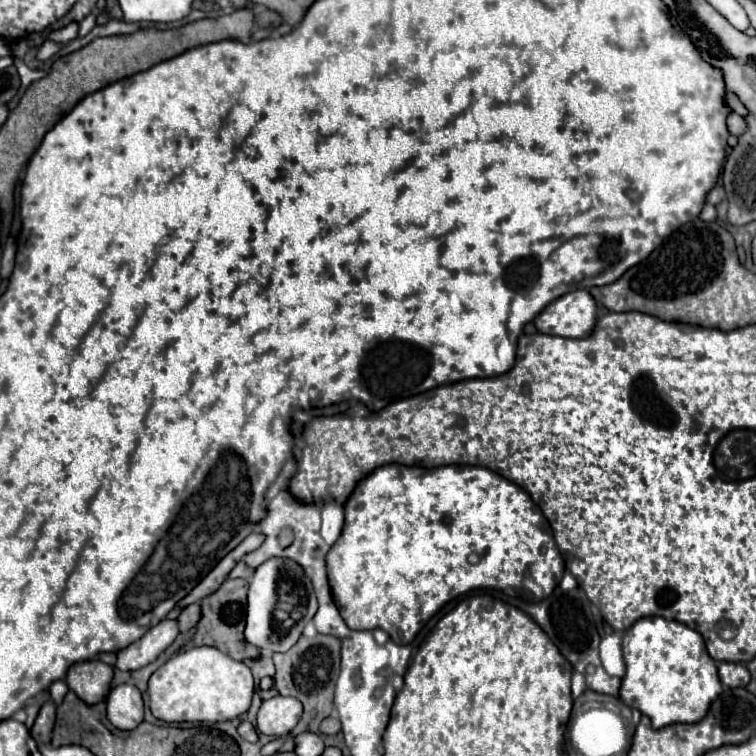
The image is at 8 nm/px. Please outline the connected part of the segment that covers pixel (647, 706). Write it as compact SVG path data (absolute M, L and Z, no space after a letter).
M644 617L624 631L622 651L626 675L620 687L620 699L648 715L654 729L672 723L698 723L710 703L722 693L716 661L708 655L698 631L680 621L664 617Z

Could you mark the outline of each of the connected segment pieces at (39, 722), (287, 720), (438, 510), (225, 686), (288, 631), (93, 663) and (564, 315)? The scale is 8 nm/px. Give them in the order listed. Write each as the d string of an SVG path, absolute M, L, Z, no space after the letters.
M46 701L34 721L32 727L32 737L36 743L50 743L52 737L52 727L54 727L54 719L56 719L56 705L52 701Z
M272 697L262 701L258 711L258 731L272 737L282 737L290 733L302 715L302 703L294 697Z
M384 465L370 473L350 495L348 503L344 505L346 521L340 539L332 545L332 549L326 555L326 565L328 565L328 581L332 589L332 597L340 609L342 619L350 629L356 631L372 631L372 629L384 629L390 639L396 645L406 645L412 643L416 633L420 631L422 623L428 621L442 609L448 601L474 591L474 589L498 589L498 591L518 591L524 587L526 581L526 593L532 597L532 601L542 601L542 597L548 597L552 593L552 587L560 583L564 575L564 561L562 555L556 547L556 541L550 533L550 527L546 525L546 519L538 505L530 499L526 491L522 491L518 485L512 481L500 477L498 473L486 469L486 467L460 467L460 465L450 465L450 467L436 467L436 469L420 469L420 467L404 467L404 465Z
M192 647L168 659L148 681L150 711L166 723L210 721L222 723L244 715L250 709L256 683L250 667L234 661L216 647Z
M280 557L268 559L256 569L250 581L244 637L250 645L258 647L260 651L270 649L284 653L296 645L298 637L302 635L304 623L310 621L314 613L316 613L316 595L302 567L290 559Z
M98 659L74 663L68 669L66 685L88 705L98 703L106 697L110 689L110 679L114 675L114 669Z
M572 291L552 301L536 319L540 333L558 337L588 337L596 325L596 301L588 291Z

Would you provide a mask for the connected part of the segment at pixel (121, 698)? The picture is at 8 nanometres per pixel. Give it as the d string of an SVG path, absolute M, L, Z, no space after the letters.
M118 685L110 689L106 703L108 703L108 721L116 729L134 729L144 719L142 695L134 685Z

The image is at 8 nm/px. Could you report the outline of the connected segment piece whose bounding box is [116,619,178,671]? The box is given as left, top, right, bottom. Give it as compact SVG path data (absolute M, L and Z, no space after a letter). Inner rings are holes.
M160 621L154 625L142 639L130 643L126 649L118 651L116 655L116 667L120 671L132 671L140 669L148 663L152 663L178 635L176 621Z

